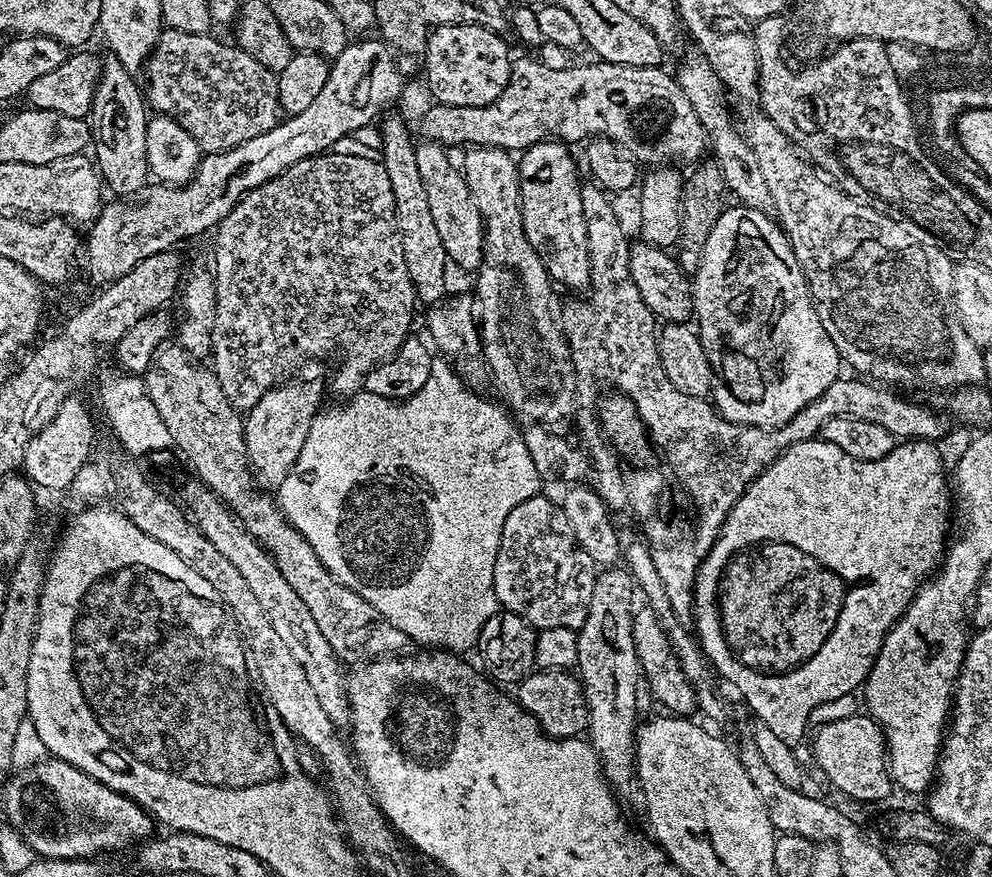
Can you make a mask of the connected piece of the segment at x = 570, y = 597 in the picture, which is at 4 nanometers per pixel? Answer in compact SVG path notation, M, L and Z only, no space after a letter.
M537 494L528 496L525 502L514 506L503 523L500 532L499 550L496 552L492 588L496 601L508 612L516 613L537 630L554 627L568 627L578 630L587 614L592 590L598 575L598 566L586 554L570 530L563 507L550 499Z

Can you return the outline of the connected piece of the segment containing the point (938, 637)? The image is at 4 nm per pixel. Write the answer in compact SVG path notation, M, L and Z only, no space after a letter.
M952 576L952 580L944 580L944 596L940 596L940 588L927 588L915 593L904 615L885 636L880 653L873 660L868 678L862 685L869 708L867 711L883 729L890 775L899 787L901 784L908 792L923 793L933 783L942 747L942 733L950 716L950 697L956 677L960 675L960 667L964 665L966 636L960 633L960 608L965 601L960 592L964 592L964 584L960 584L960 576Z

